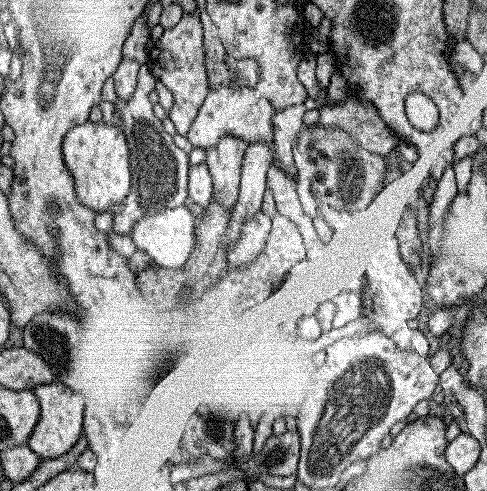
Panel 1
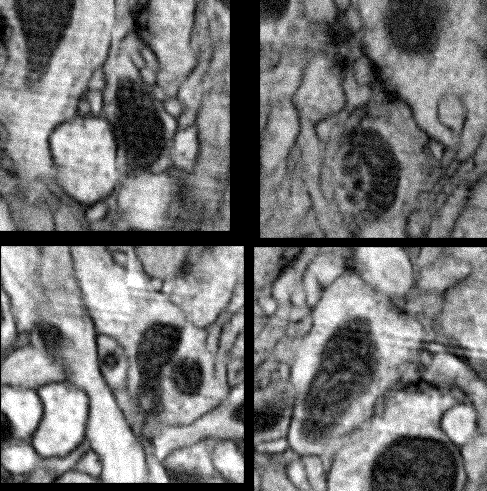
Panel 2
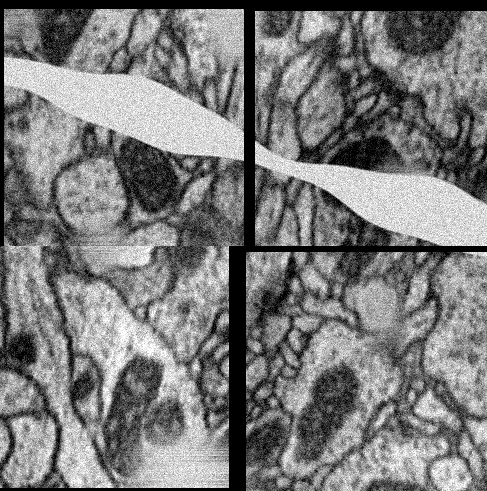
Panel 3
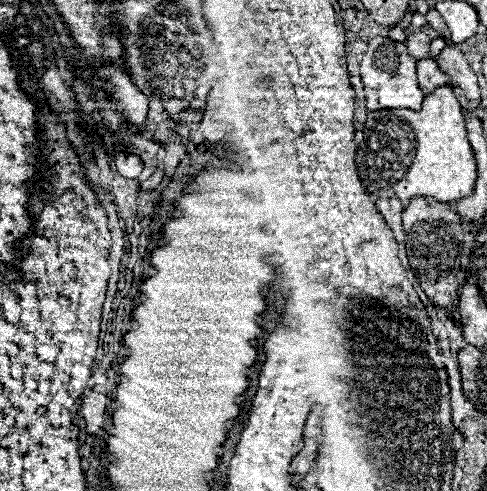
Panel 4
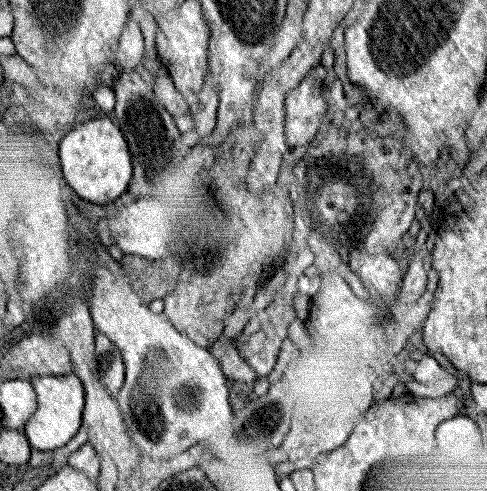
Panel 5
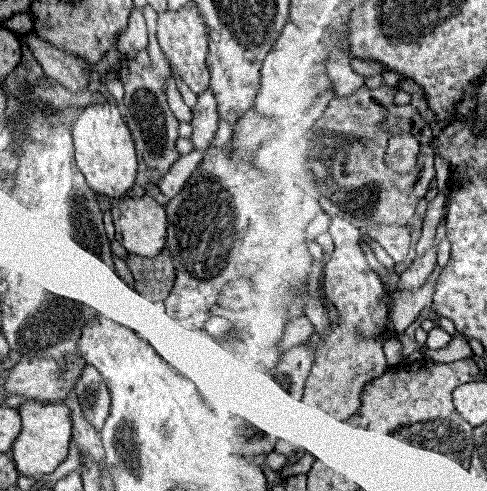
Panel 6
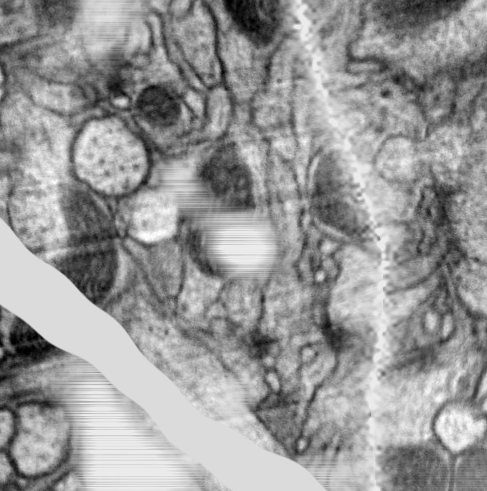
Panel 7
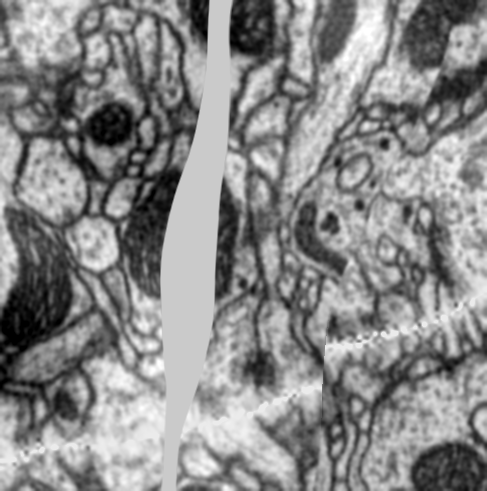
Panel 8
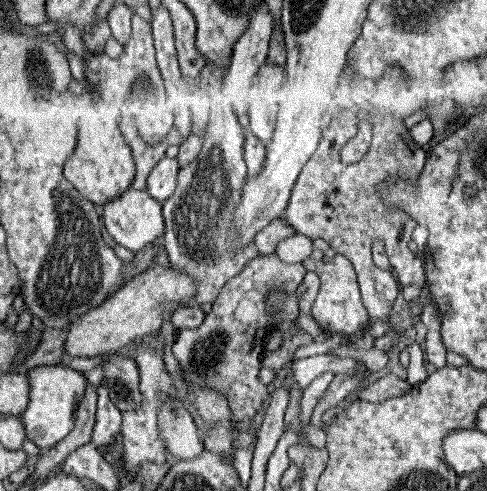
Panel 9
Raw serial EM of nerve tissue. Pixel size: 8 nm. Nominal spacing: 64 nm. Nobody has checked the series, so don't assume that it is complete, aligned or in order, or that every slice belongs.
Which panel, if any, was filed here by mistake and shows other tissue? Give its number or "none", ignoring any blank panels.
4

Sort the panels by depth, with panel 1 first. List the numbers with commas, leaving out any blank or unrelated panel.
1, 2, 3, 5, 6, 7, 8, 9

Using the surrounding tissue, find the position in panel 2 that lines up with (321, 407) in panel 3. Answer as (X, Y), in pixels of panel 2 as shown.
(330, 375)

